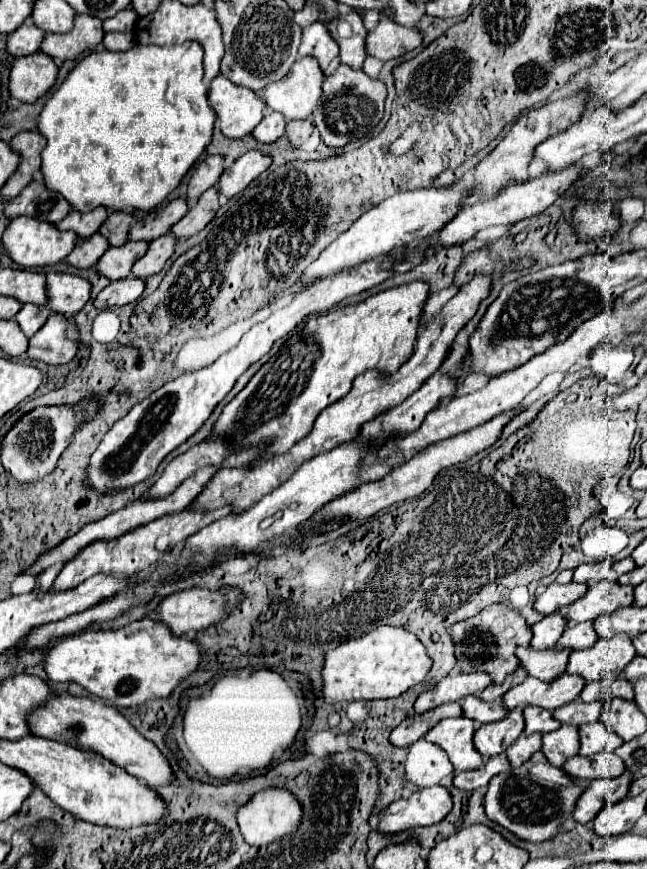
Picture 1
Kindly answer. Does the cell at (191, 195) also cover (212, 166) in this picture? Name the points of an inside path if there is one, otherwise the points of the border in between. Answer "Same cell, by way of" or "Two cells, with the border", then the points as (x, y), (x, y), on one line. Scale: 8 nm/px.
Same cell, by way of (205, 181)

